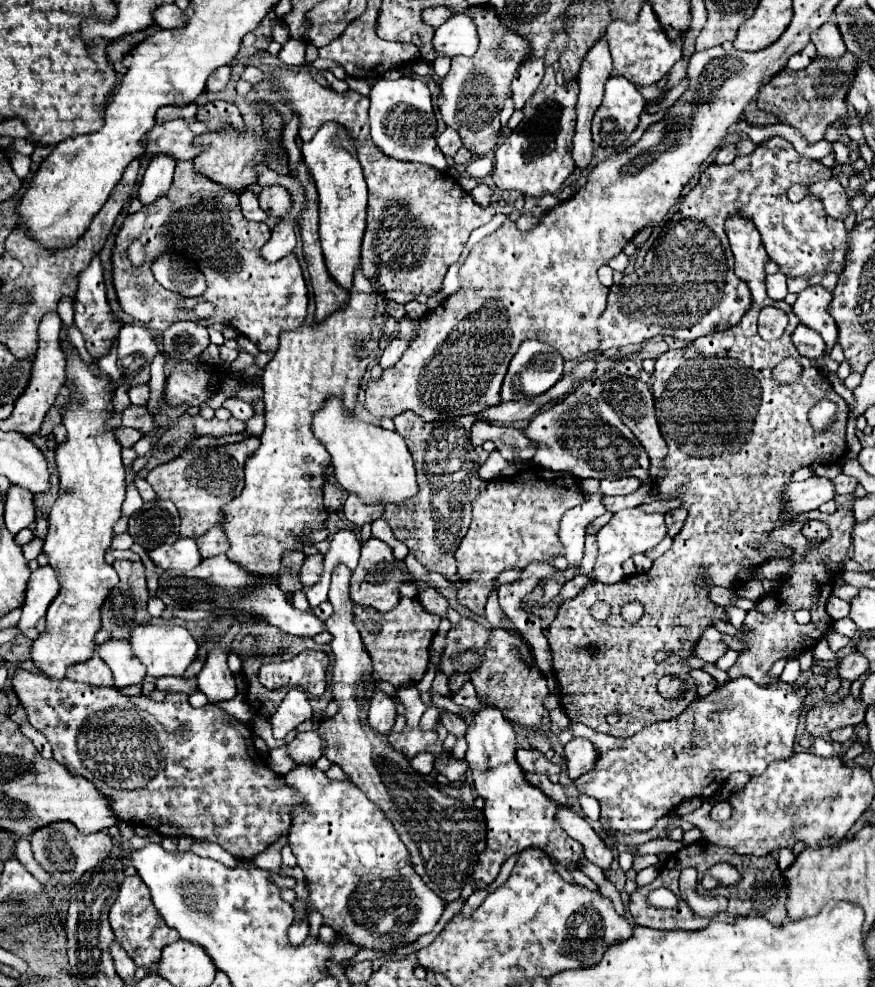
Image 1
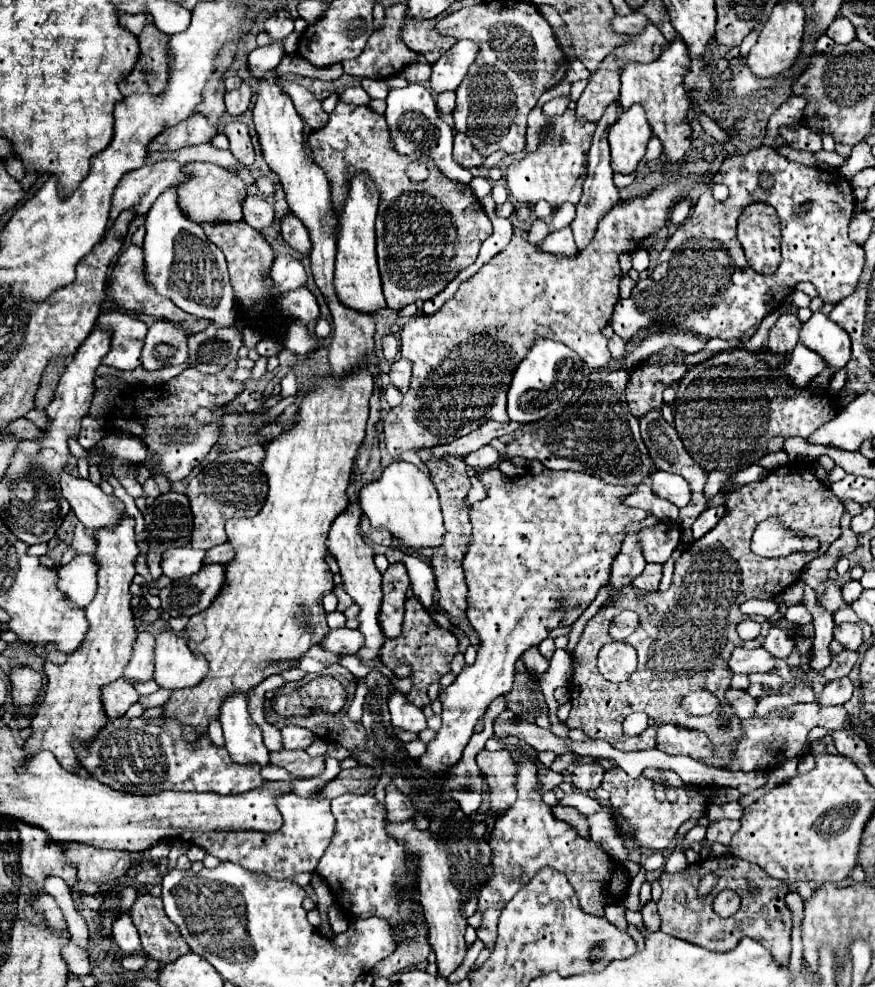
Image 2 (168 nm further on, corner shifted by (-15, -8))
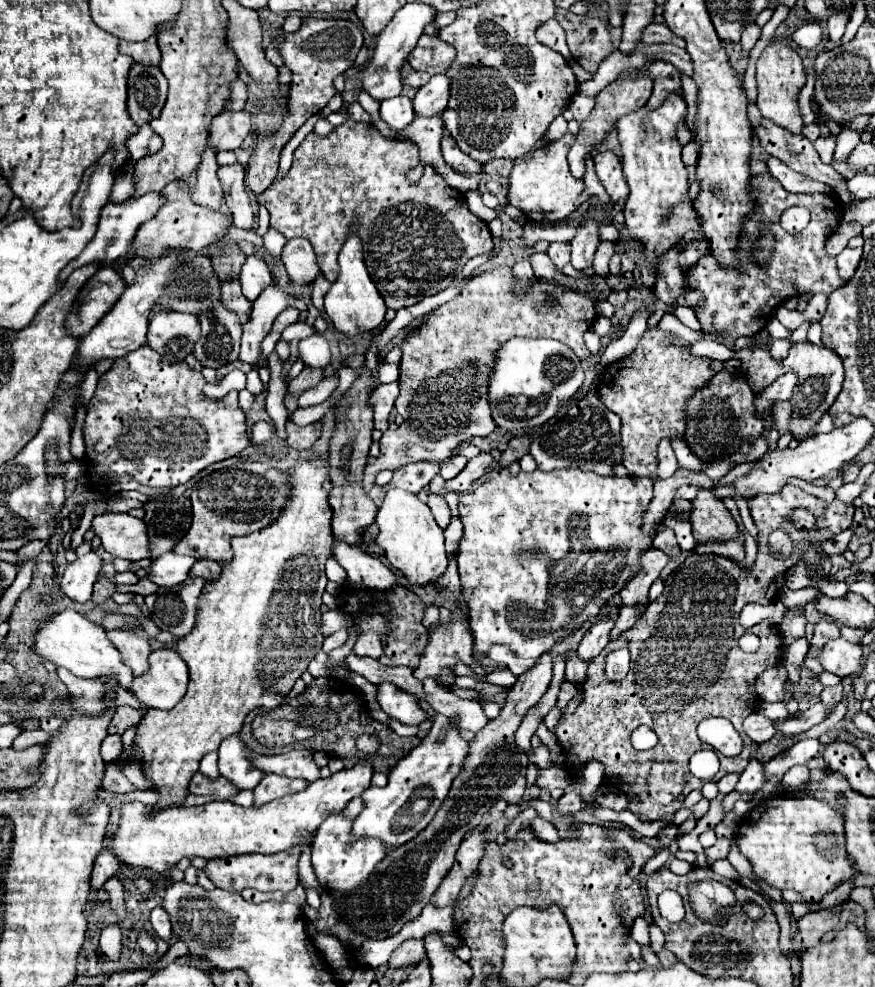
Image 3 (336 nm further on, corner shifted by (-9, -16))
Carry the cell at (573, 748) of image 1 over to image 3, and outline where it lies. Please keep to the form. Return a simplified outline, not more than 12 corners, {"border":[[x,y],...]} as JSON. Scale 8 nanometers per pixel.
{"border":[[565,792],[557,806],[559,812],[577,812],[583,800],[577,792]]}

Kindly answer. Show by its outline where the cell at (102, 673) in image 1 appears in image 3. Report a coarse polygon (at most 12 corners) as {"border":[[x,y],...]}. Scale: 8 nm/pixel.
{"border":[[119,706],[109,734],[123,734],[129,726],[139,724],[141,710]]}

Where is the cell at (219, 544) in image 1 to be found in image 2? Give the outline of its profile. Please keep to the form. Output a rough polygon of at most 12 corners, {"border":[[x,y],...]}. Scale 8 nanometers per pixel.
{"border":[[229,542],[207,550],[205,564],[227,564],[233,558]]}

